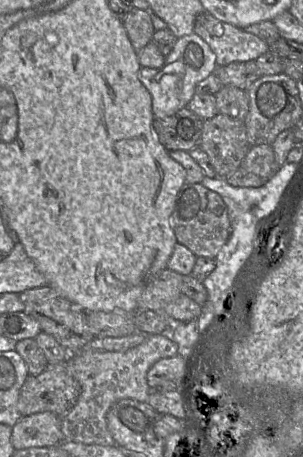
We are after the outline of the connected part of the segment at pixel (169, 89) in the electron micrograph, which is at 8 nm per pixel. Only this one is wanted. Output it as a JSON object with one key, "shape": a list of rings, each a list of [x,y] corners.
{"shape":[[[194,32],[177,39],[161,68],[141,67],[139,78],[152,96],[154,119],[164,119],[173,116],[180,109],[186,107],[195,95],[197,84],[205,80],[216,69],[217,64],[214,52]]]}

